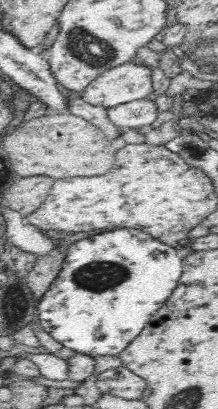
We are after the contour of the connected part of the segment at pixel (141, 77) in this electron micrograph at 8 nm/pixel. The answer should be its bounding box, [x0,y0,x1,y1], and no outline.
[81,62,154,108]

